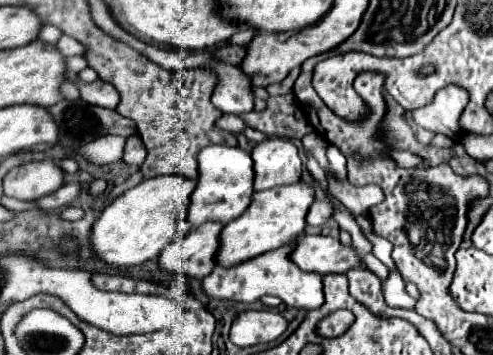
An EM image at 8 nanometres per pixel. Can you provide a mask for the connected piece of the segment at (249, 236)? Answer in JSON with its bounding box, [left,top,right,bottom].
[217,181,315,267]

